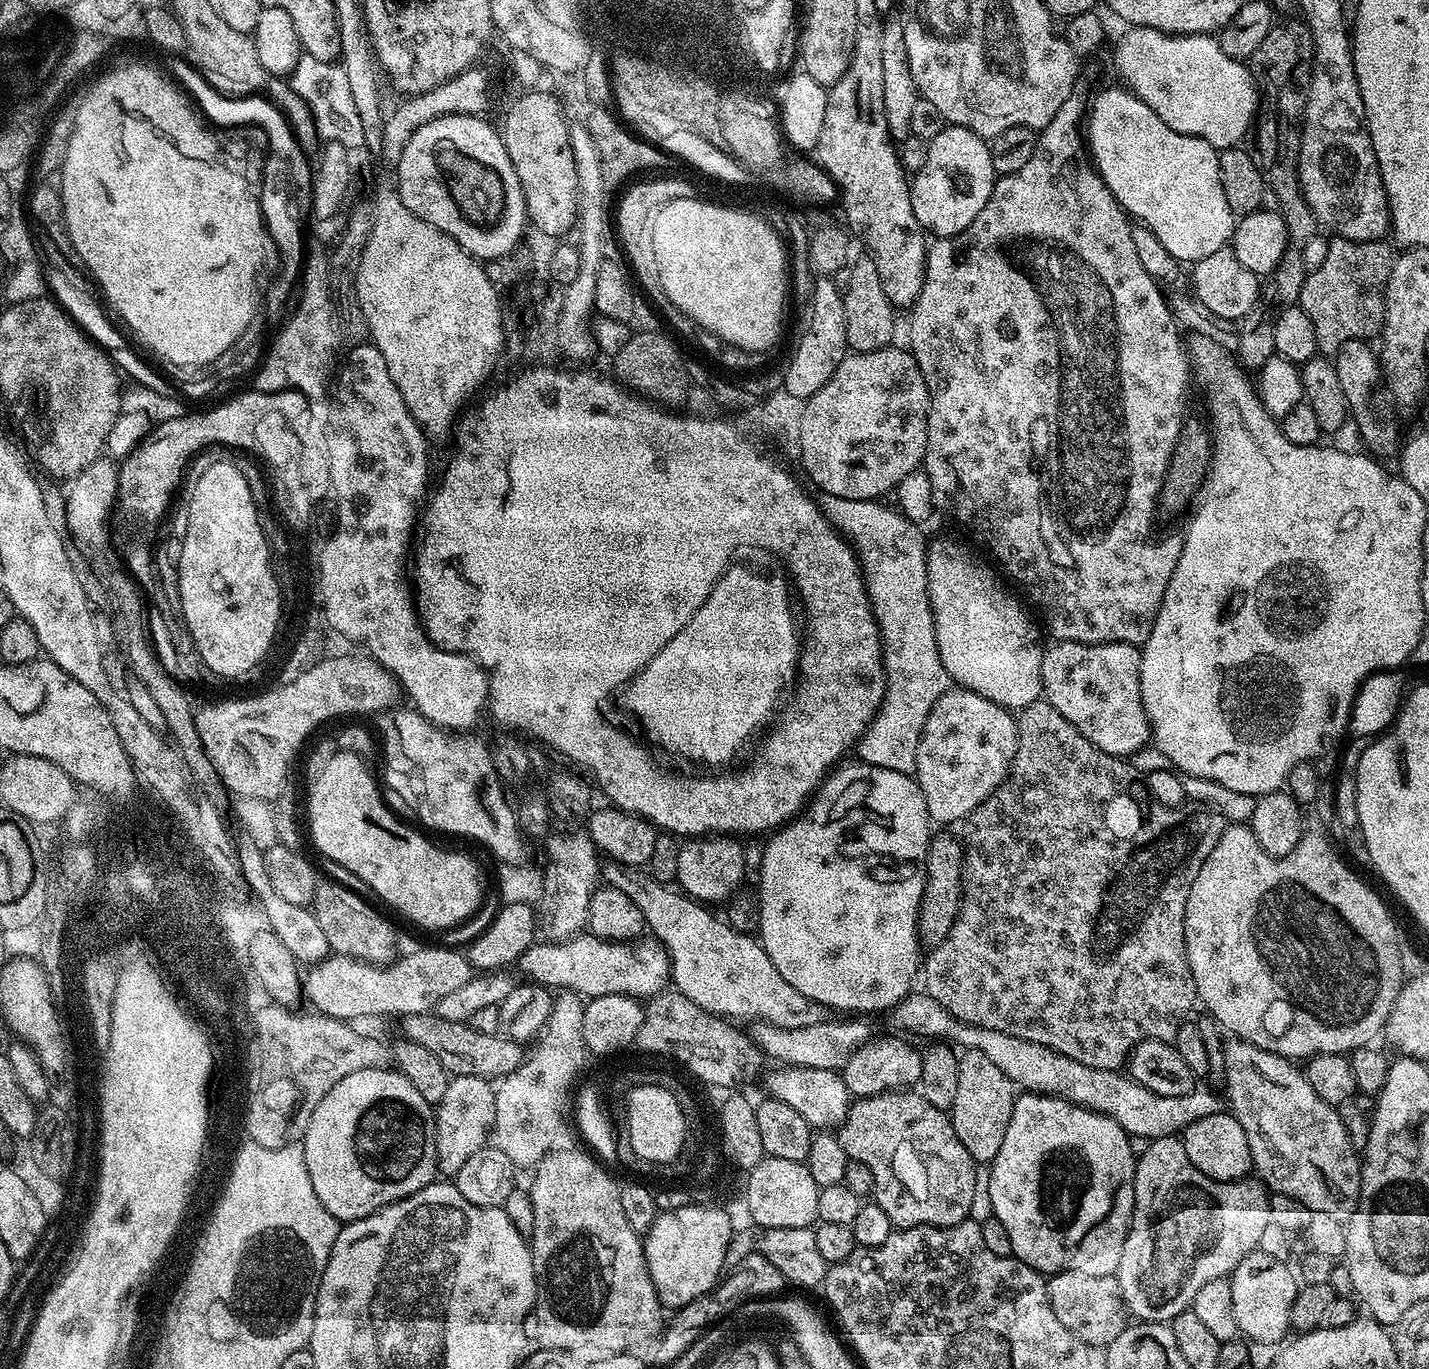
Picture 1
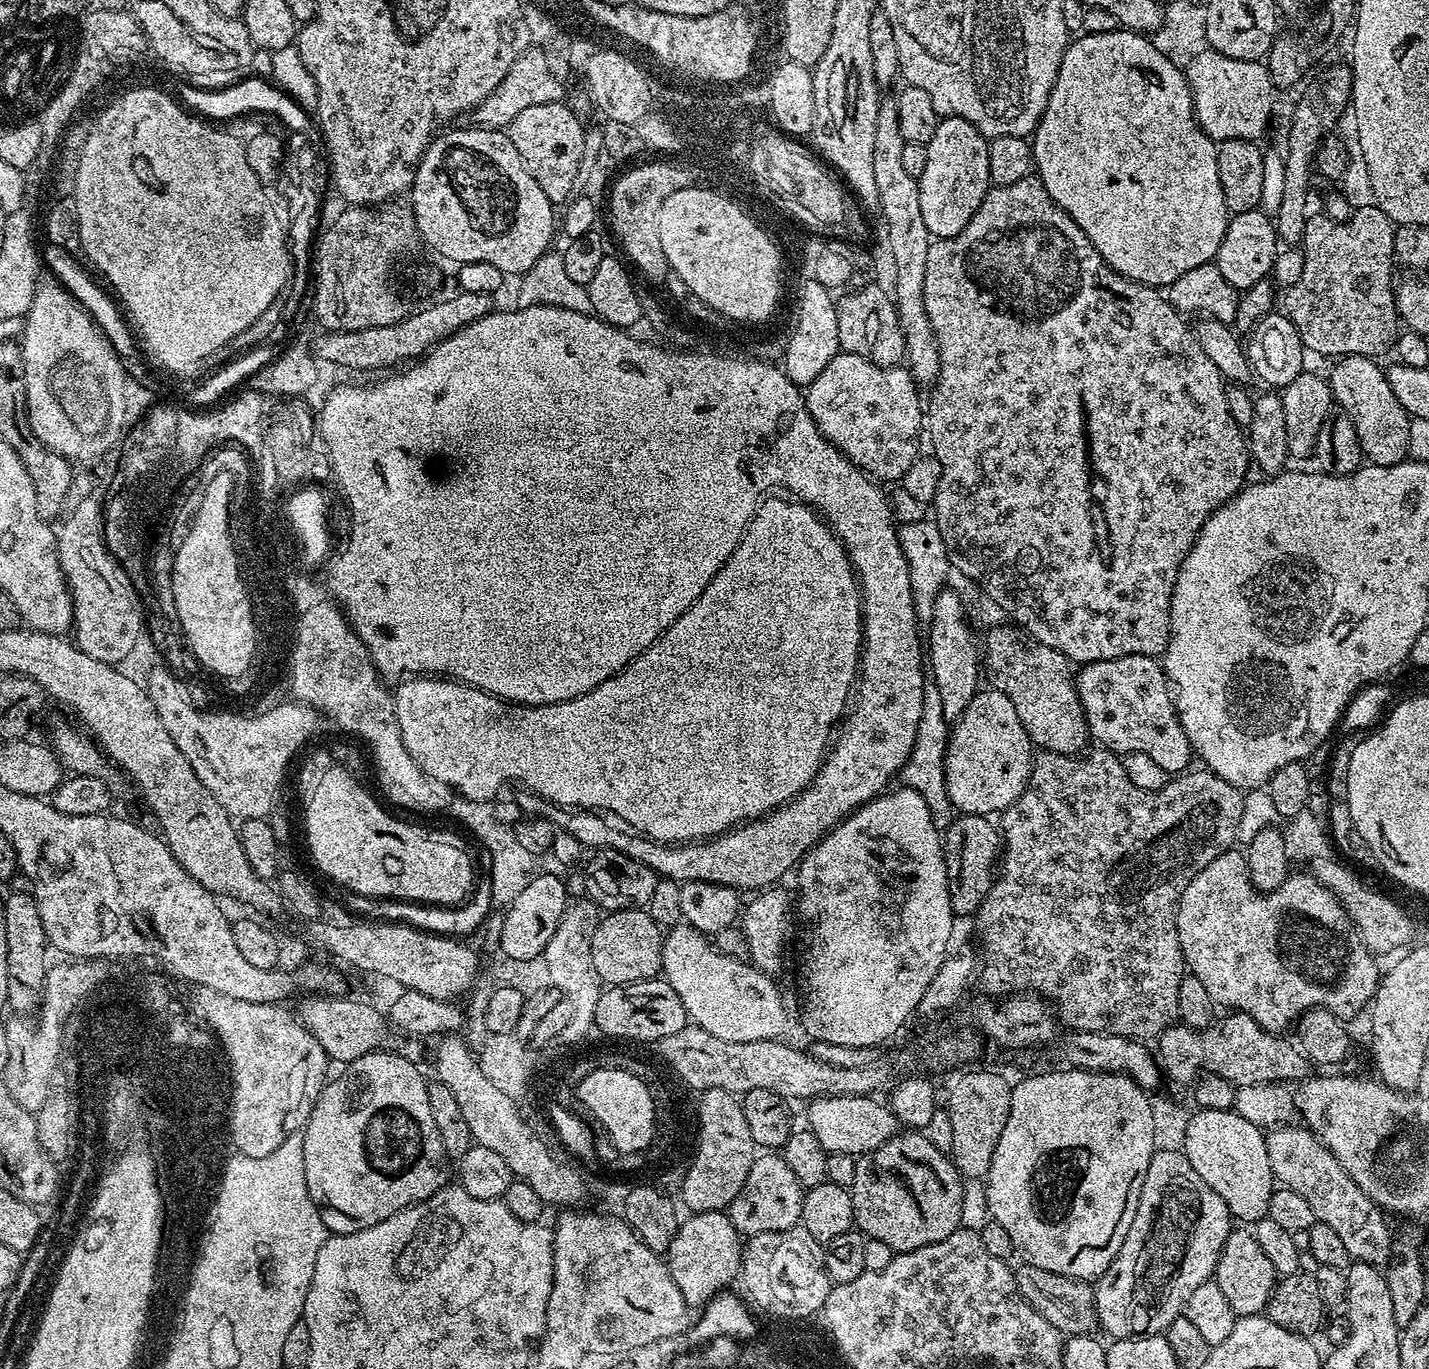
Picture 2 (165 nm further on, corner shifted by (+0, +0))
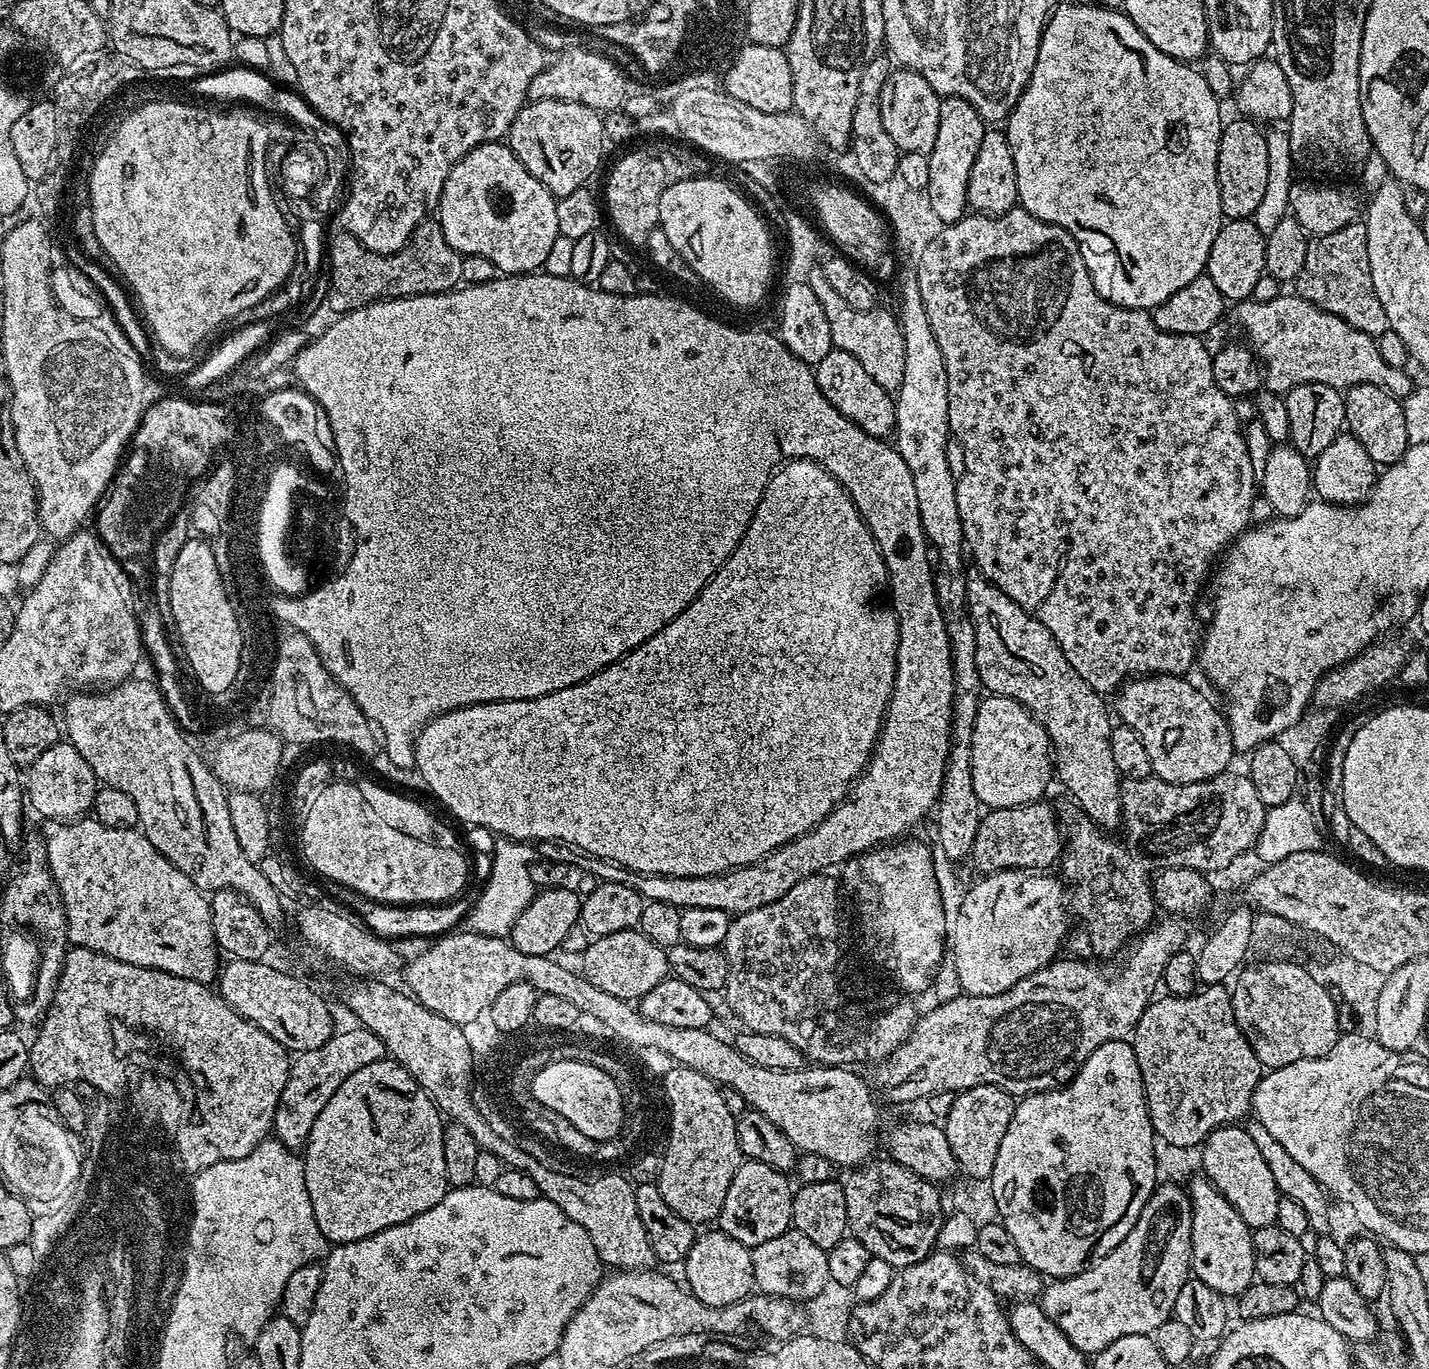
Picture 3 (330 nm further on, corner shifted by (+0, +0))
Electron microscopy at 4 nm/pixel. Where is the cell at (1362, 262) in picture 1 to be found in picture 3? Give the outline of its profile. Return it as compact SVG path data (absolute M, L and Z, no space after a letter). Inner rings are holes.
M1355 222L1333 233L1315 237L1306 250L1305 265L1294 281L1294 292L1306 302L1342 318L1350 326L1375 338L1389 331L1389 327L1371 282L1366 234L1366 224Z

